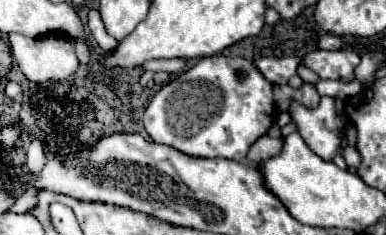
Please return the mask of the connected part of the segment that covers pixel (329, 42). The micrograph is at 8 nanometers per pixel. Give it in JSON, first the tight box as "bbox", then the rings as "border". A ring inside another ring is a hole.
{"bbox":[318,34,344,50],"border":[[[326,34],[324,38],[320,38],[318,48],[322,48],[322,50],[342,50],[344,48],[344,40],[340,36]]]}

